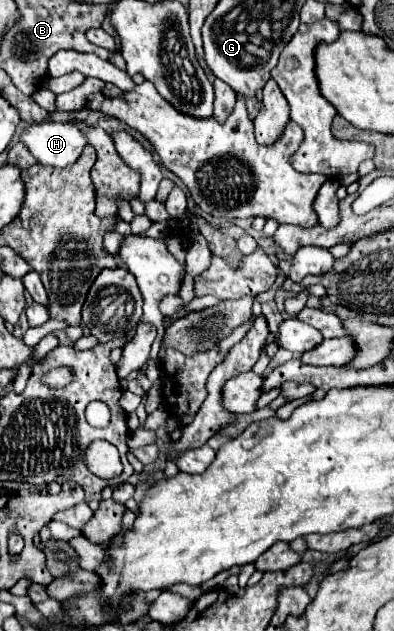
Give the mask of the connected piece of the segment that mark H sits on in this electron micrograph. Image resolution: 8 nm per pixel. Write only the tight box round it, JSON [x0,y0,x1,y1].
[19,124,87,168]

